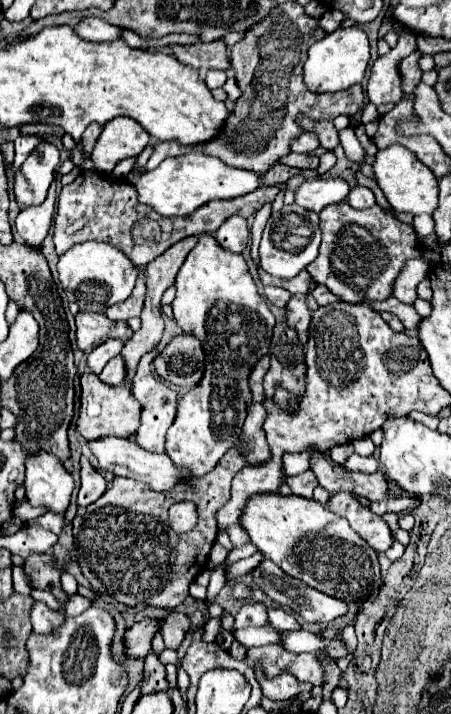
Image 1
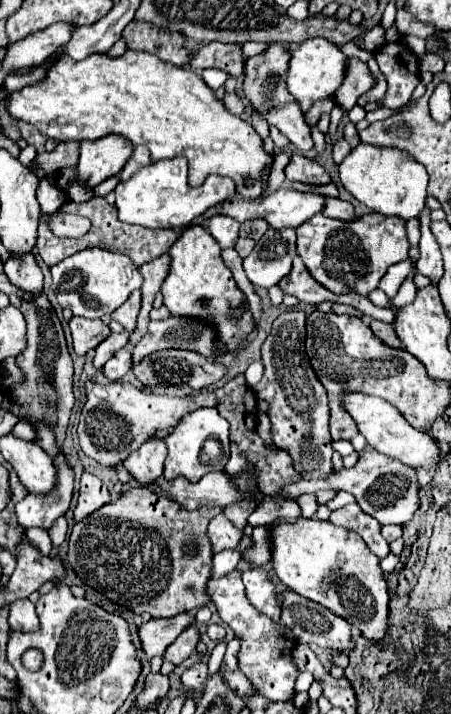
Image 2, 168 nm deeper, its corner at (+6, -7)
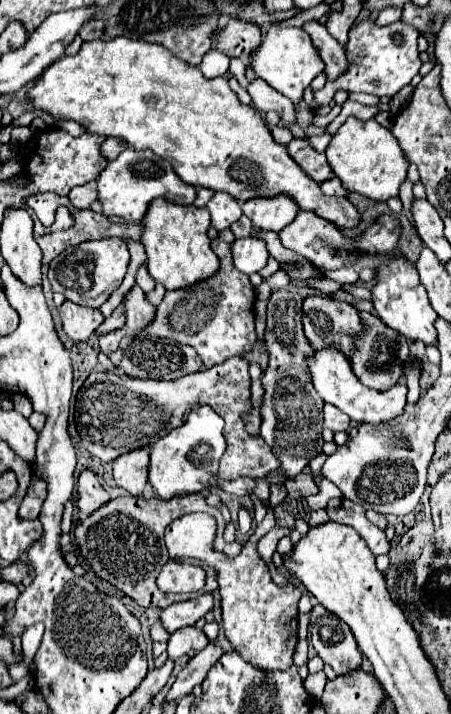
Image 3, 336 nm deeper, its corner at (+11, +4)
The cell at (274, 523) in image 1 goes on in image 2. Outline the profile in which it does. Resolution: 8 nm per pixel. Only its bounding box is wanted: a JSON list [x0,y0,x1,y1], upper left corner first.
[272,519,388,647]

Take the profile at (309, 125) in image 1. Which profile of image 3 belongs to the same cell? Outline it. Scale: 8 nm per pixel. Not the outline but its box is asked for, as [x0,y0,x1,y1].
[247,80,297,126]

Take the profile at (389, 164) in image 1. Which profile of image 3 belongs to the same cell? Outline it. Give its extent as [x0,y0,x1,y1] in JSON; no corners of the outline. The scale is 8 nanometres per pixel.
[325,118,409,202]

